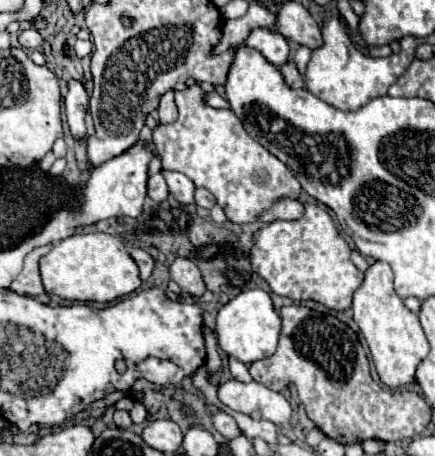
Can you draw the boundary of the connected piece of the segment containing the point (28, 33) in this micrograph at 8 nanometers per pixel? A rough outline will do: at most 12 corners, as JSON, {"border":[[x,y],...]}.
{"border":[[36,30],[20,32],[18,42],[24,48],[38,48],[42,36]]}

